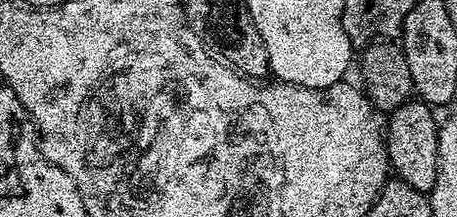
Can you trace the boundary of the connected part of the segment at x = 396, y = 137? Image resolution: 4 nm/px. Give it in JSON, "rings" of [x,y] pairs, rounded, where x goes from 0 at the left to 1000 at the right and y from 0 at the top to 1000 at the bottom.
{"rings":[[[919,461],[884,470],[849,530],[847,594],[840,604],[842,691],[851,705],[851,756],[858,797],[875,834],[908,866],[919,894],[937,899],[952,866],[961,793],[961,544],[954,544],[950,493]]]}

